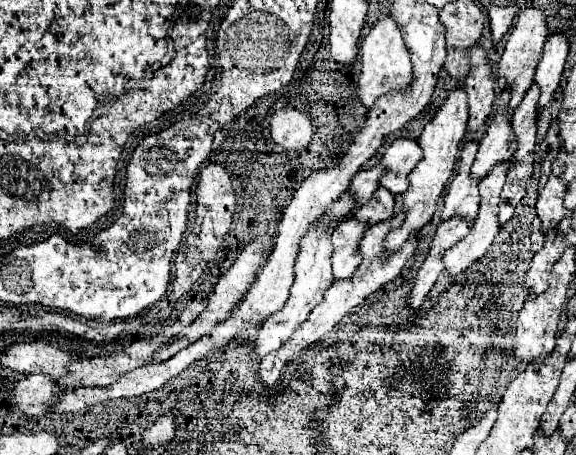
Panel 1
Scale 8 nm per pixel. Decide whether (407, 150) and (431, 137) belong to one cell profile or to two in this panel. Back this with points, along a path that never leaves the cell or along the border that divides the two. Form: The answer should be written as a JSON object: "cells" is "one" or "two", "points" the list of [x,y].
{"cells":"two","points":[[396,196],[407,191],[410,185],[409,173],[421,160],[422,149],[419,147],[417,140]]}

